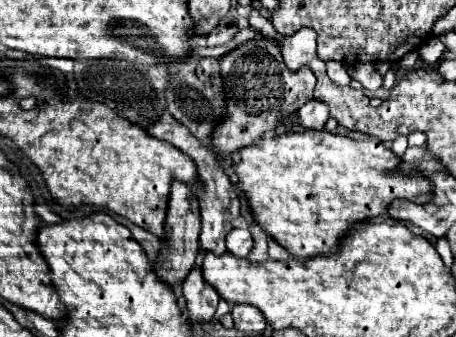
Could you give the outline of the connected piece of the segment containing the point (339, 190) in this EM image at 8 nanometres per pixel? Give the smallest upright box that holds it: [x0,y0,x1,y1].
[234,130,432,258]

